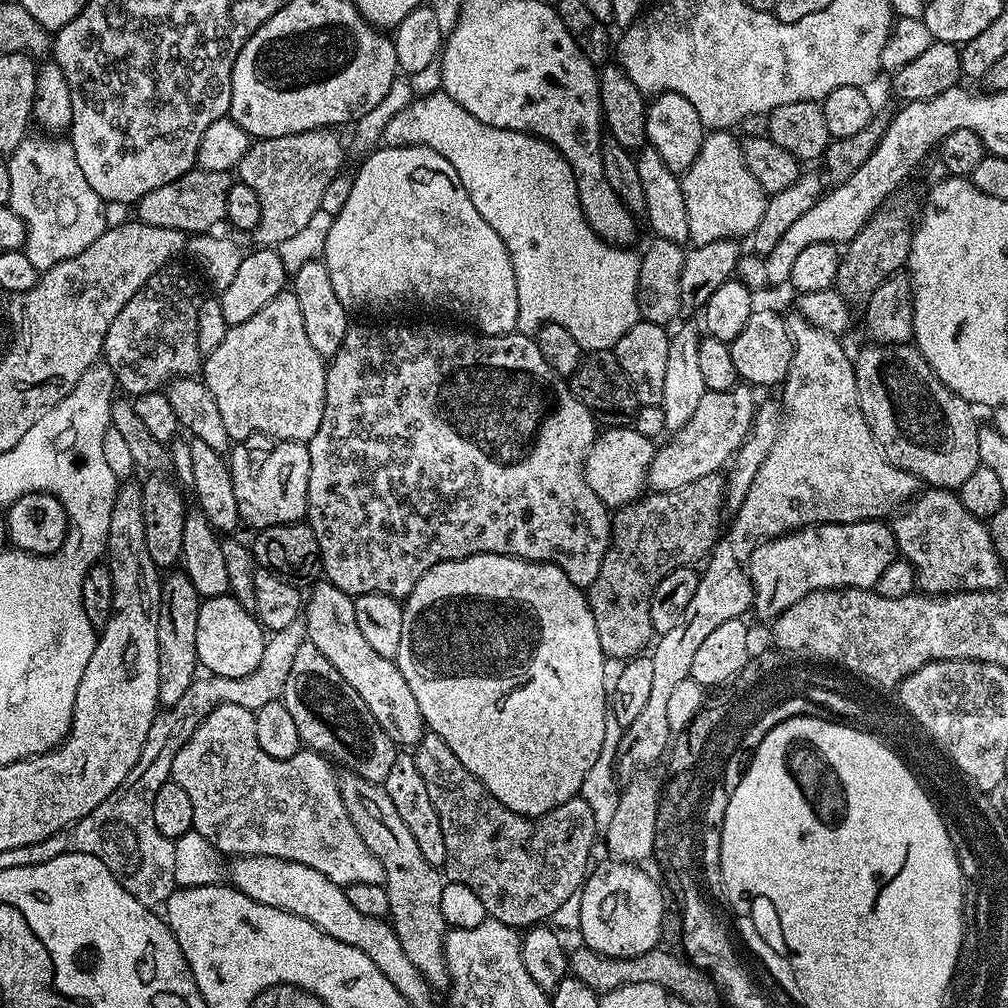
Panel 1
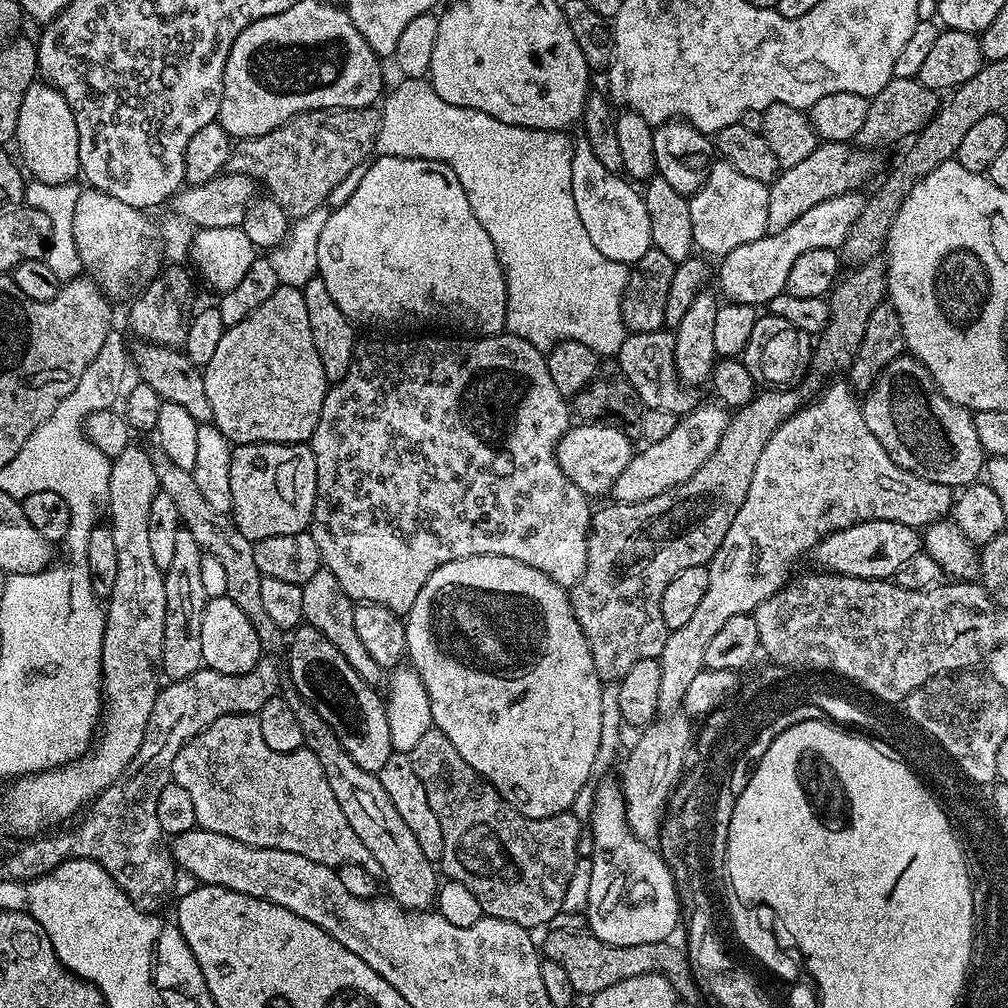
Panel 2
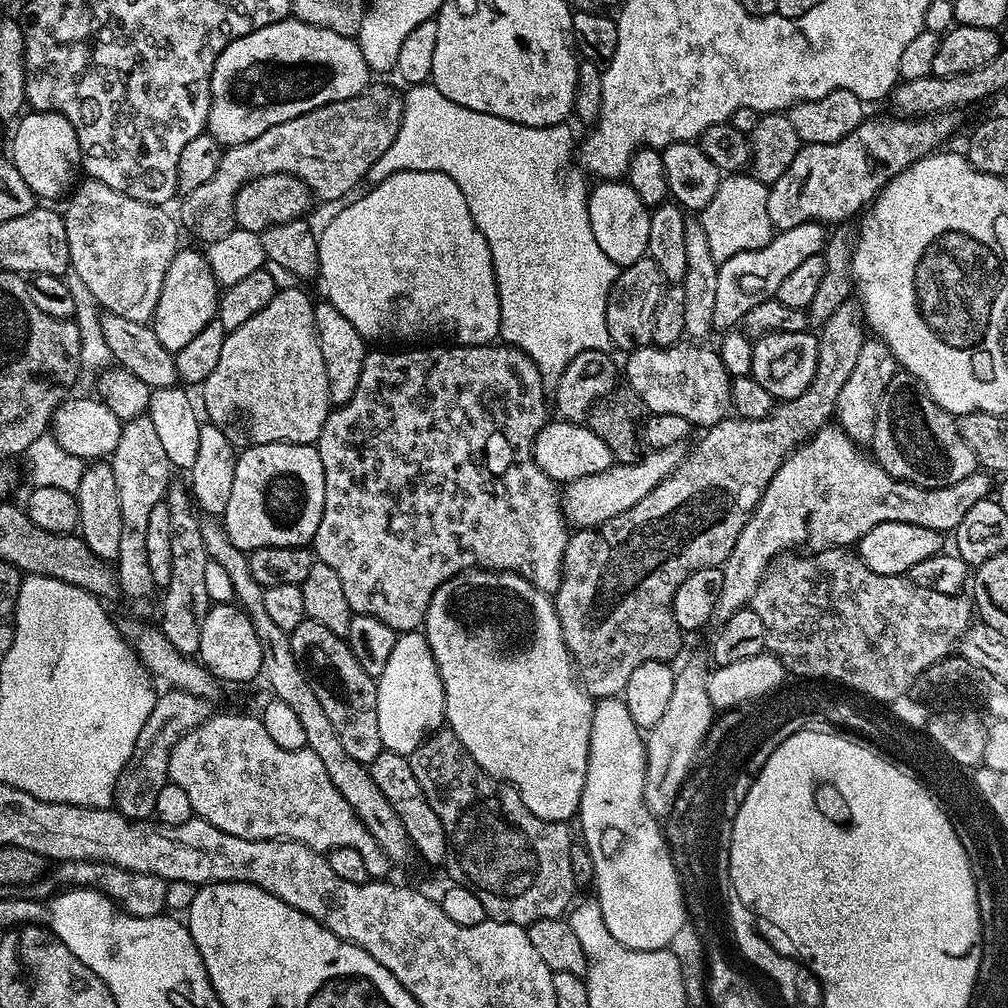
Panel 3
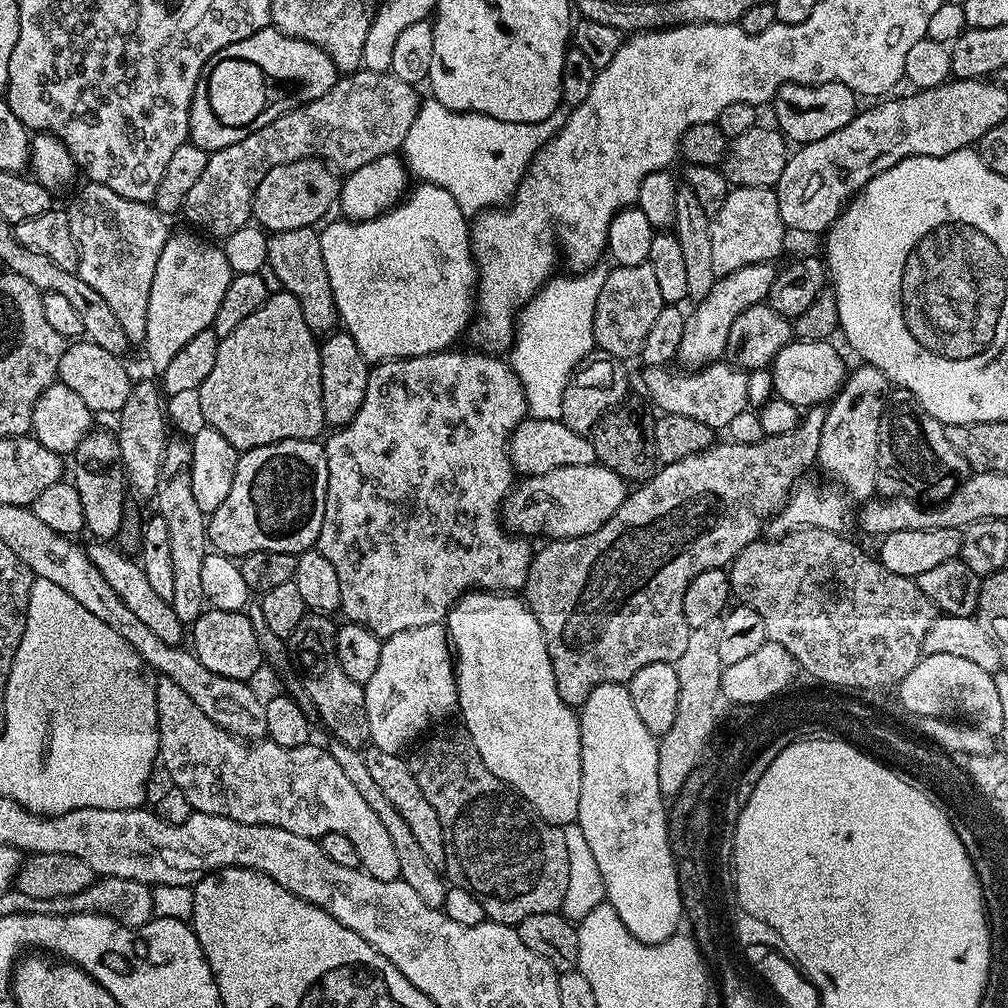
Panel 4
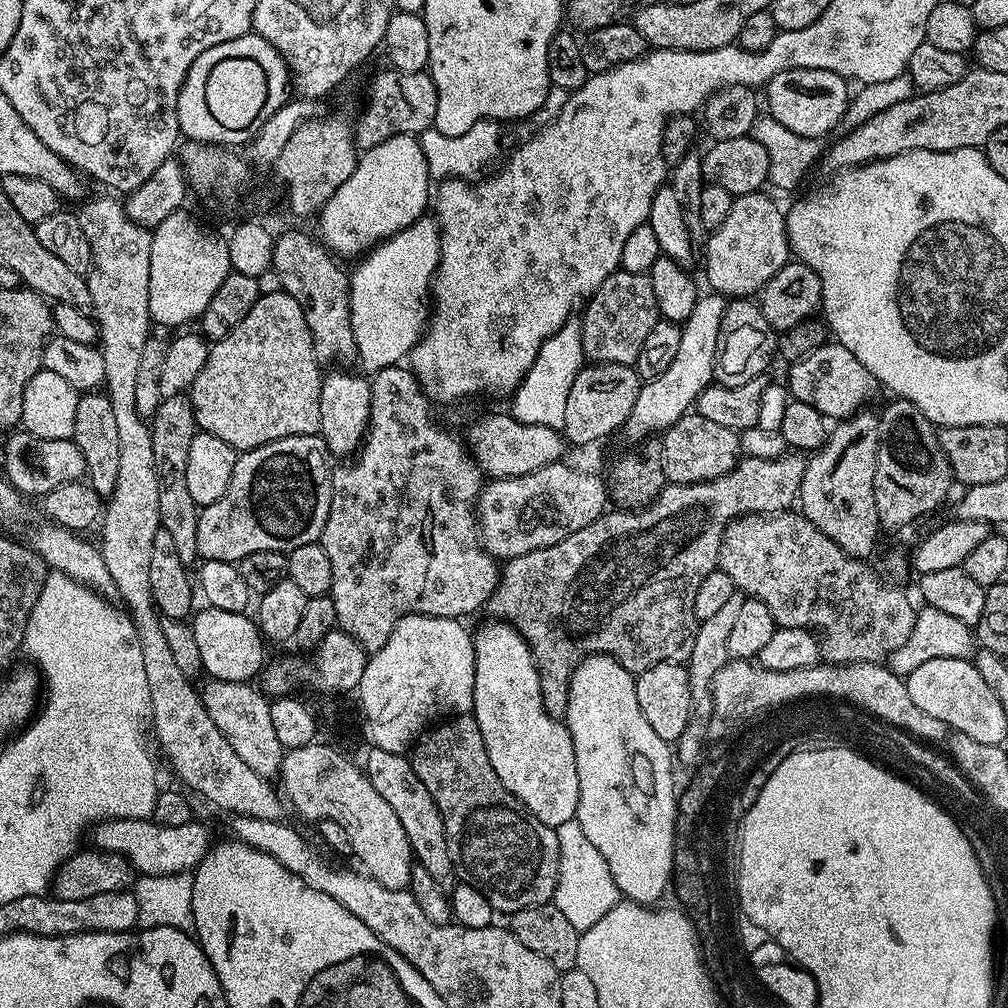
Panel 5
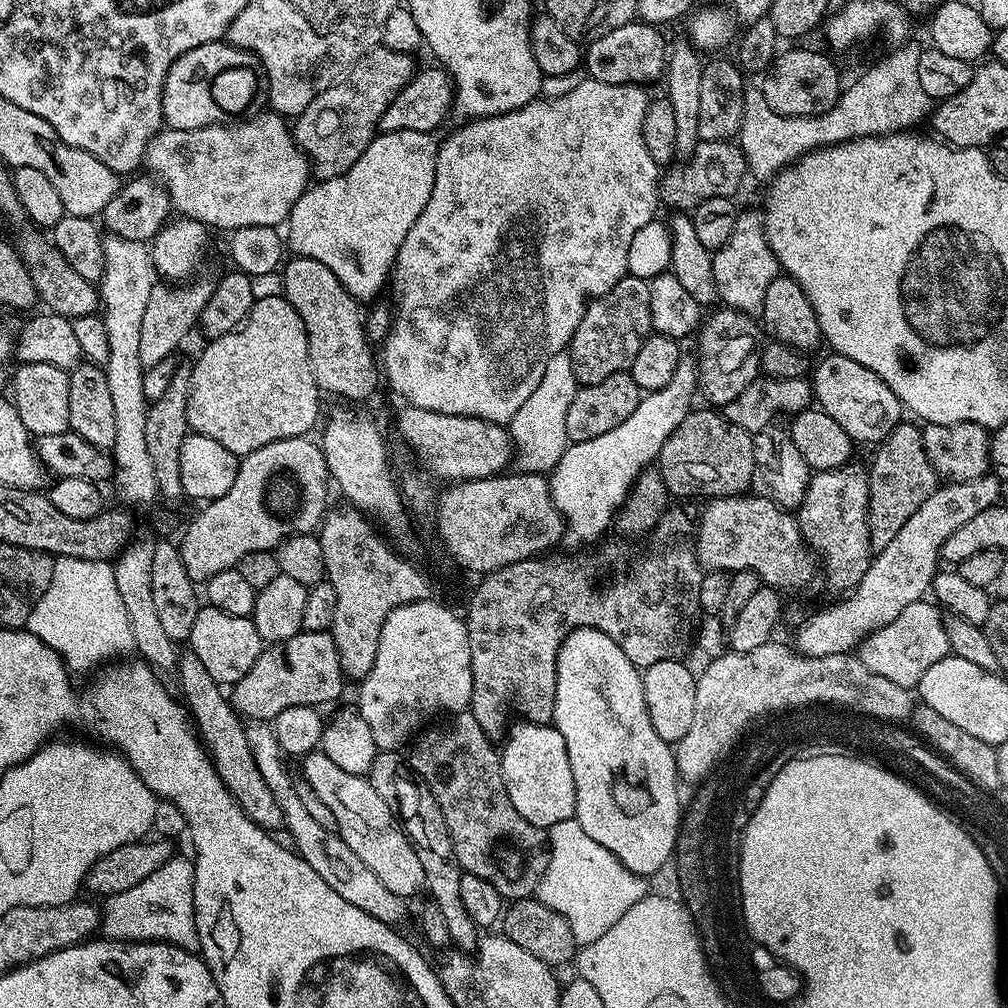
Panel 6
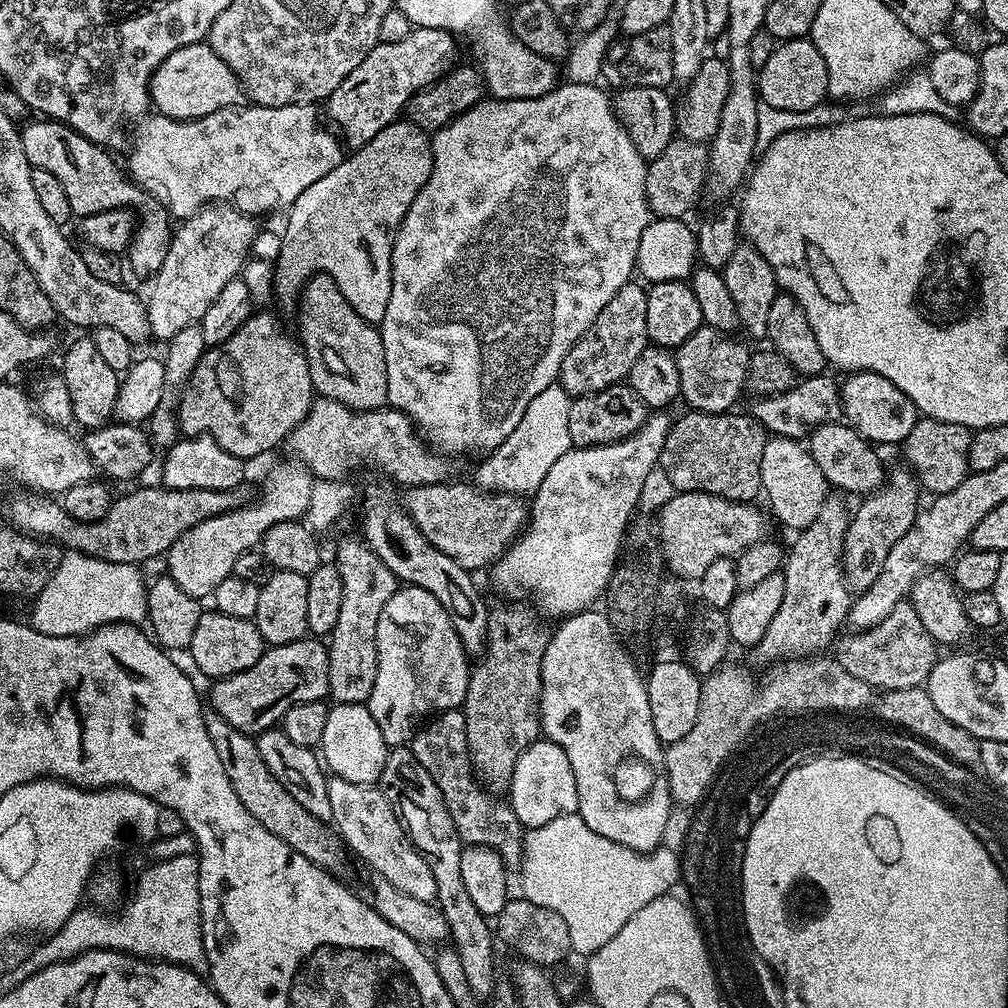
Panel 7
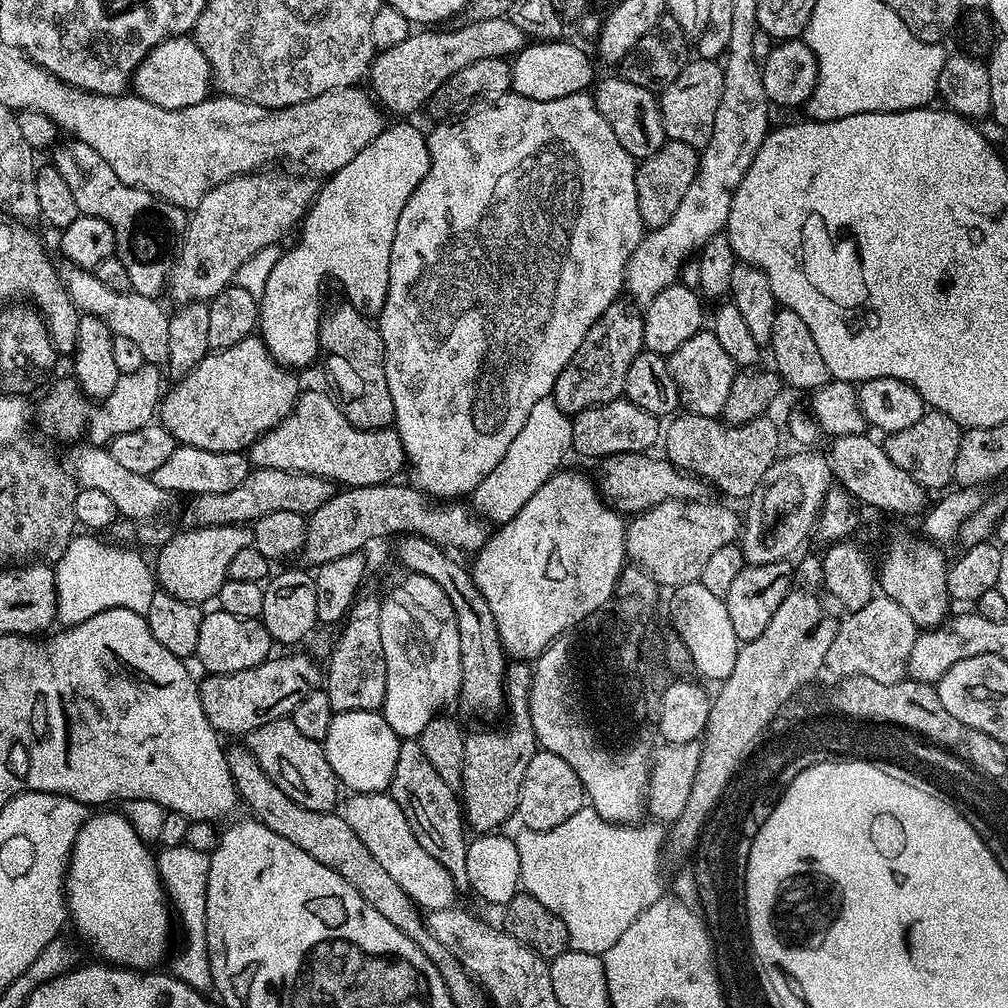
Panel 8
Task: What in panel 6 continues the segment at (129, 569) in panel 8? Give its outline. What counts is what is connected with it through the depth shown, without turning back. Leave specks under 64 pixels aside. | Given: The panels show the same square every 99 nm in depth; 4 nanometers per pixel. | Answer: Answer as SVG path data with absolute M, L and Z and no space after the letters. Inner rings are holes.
M65 556L55 557L52 565L54 574L50 586L46 586L46 594L38 598L27 622L27 631L42 638L50 650L60 653L65 668L72 674L91 673L105 662L120 658L115 656L131 653L134 634L130 634L130 618L126 614L126 605L122 603L122 594L118 594L115 567L107 560Z

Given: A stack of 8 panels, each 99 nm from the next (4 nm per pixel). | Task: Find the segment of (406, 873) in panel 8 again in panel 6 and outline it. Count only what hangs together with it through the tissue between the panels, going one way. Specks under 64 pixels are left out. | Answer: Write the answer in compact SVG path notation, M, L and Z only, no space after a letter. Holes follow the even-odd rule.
M322 750L303 757L302 764L303 783L311 786L318 798L331 809L338 822L337 832L346 846L350 846L350 850L354 850L354 854L358 854L358 858L362 858L362 862L366 862L366 866L370 866L375 876L389 890L394 890L394 894L411 898L416 891L421 891L424 888L422 862L418 862L418 854L408 841L408 835L401 828L392 807L382 802L382 797L378 790L374 790L367 775L355 776L347 770L341 770L334 762L330 762L330 758L326 758Z

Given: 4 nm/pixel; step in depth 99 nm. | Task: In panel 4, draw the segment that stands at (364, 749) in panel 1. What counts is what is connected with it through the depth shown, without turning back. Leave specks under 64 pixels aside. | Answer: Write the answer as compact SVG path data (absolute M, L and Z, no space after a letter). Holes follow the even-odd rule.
M308 612L298 622L298 630L286 643L298 665L306 694L310 696L319 716L319 723L331 735L346 746L363 749L370 741L370 721L367 717L365 685L354 682L346 670L342 670L336 657L337 621L332 616L321 616L319 612Z

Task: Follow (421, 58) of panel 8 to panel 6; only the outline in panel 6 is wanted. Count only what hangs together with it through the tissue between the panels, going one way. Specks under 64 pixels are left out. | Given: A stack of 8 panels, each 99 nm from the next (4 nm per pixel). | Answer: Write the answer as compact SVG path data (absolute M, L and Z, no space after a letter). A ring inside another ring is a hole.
M383 46L374 47L341 80L322 90L322 94L318 94L318 98L314 98L314 102L310 102L310 106L306 106L306 110L302 110L299 116L295 117L292 137L296 139L296 144L307 156L311 175L317 181L346 174L346 170L350 170L350 166L354 166L354 162L362 158L366 146L370 146L370 142L378 135L380 119L382 114L386 114L386 106L394 102L397 94L416 75L418 64L412 60L415 59L409 53L390 50Z

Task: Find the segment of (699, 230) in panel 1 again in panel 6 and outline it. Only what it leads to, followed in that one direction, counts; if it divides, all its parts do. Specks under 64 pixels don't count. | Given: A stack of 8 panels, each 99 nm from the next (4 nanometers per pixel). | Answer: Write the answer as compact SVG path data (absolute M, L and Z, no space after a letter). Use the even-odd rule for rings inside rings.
M741 211L736 225L721 248L712 254L714 262L714 286L719 303L725 308L733 308L747 316L757 318L762 314L762 302L766 302L766 290L770 282L781 271L779 262L770 250L770 242L764 233L764 217L759 211Z

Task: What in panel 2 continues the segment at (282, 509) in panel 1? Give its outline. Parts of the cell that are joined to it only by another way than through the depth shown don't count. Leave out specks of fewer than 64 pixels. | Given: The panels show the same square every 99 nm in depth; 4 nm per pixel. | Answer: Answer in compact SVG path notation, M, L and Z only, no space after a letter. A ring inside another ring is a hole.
M241 444L233 447L230 462L231 518L253 542L274 538L276 534L298 534L309 531L316 501L316 463L311 447L303 444Z

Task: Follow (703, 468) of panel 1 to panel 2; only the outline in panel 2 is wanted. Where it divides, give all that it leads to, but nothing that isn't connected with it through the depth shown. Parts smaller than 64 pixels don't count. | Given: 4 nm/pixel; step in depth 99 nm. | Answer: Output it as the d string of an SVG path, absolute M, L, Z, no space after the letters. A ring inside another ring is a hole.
M719 402L711 403L701 403L692 412L683 413L666 438L644 444L641 452L639 449L633 455L626 470L618 474L610 493L611 499L618 504L646 502L646 498L658 498L658 494L686 482L690 474L698 474L698 470L702 470L702 462L718 450L718 442L722 442L722 434L726 434L730 419L729 409Z

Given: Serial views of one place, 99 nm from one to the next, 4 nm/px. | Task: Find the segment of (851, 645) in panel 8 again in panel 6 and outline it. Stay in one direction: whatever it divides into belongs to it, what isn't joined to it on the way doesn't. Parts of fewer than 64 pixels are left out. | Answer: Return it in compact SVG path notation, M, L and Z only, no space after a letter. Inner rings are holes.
M931 599L910 602L894 622L874 630L860 643L858 655L862 666L881 678L898 682L898 686L915 689L922 674L926 674L934 662L942 662L942 658L950 654L944 621L941 609Z

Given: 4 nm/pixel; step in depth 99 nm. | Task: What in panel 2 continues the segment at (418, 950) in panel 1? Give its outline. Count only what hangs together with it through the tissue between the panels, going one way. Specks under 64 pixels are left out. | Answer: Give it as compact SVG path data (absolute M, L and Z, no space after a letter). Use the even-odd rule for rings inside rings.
M285 687L282 695L302 725L304 747L314 754L314 758L318 758L322 774L326 774L326 782L330 782L330 794L338 798L338 806L342 806L342 814L346 814L350 830L362 838L362 846L366 846L366 850L370 850L370 854L374 854L374 859L378 861L383 887L384 884L388 887L387 895L408 912L431 909L438 895L437 865L426 858L426 854L422 854L413 832L407 828L406 822L402 822L386 790L382 790L379 775L362 770L362 766L358 766L358 762L346 754L334 730L330 730L330 726L318 718L315 710L296 693L295 688Z

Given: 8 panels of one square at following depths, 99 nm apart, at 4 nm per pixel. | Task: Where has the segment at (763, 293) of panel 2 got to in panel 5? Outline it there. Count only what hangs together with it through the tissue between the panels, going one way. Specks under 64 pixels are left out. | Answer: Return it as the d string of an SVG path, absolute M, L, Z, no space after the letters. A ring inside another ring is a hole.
M719 294L701 295L696 301L690 318L680 325L682 339L678 345L678 355L670 362L670 367L658 374L658 378L641 383L638 402L634 402L634 410L626 425L629 441L640 442L653 434L663 433L665 428L674 426L678 418L693 411L696 397L702 390L713 383L714 358L718 350L718 334L722 326L725 297Z

